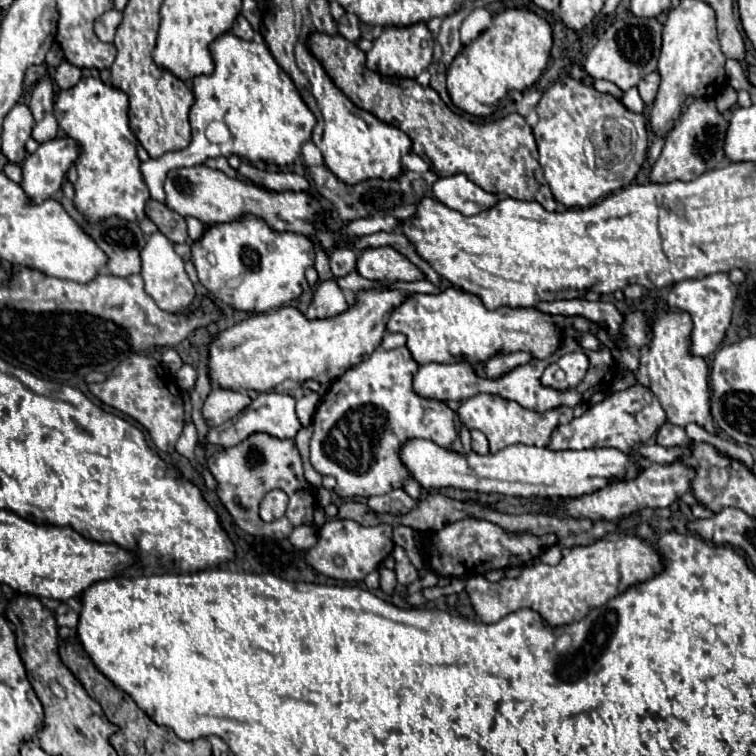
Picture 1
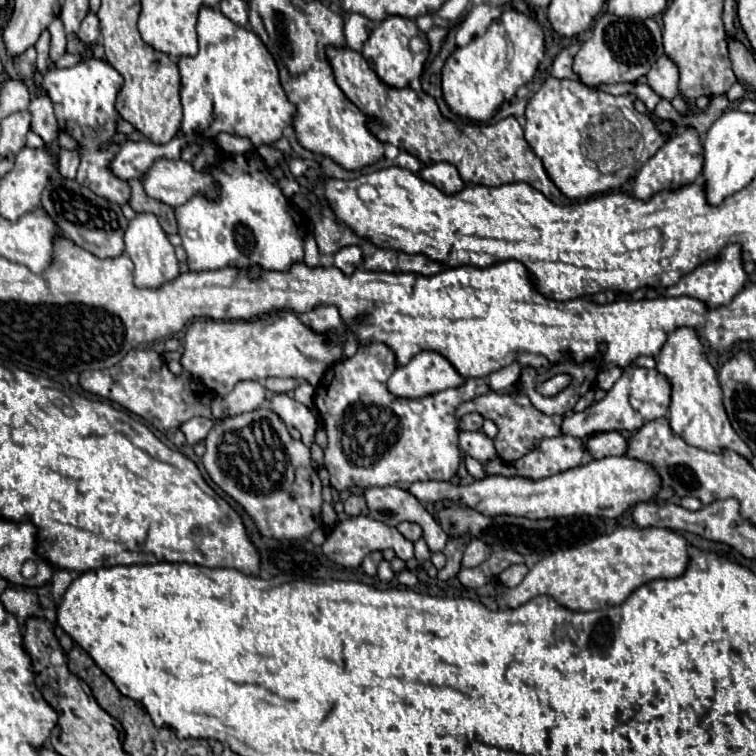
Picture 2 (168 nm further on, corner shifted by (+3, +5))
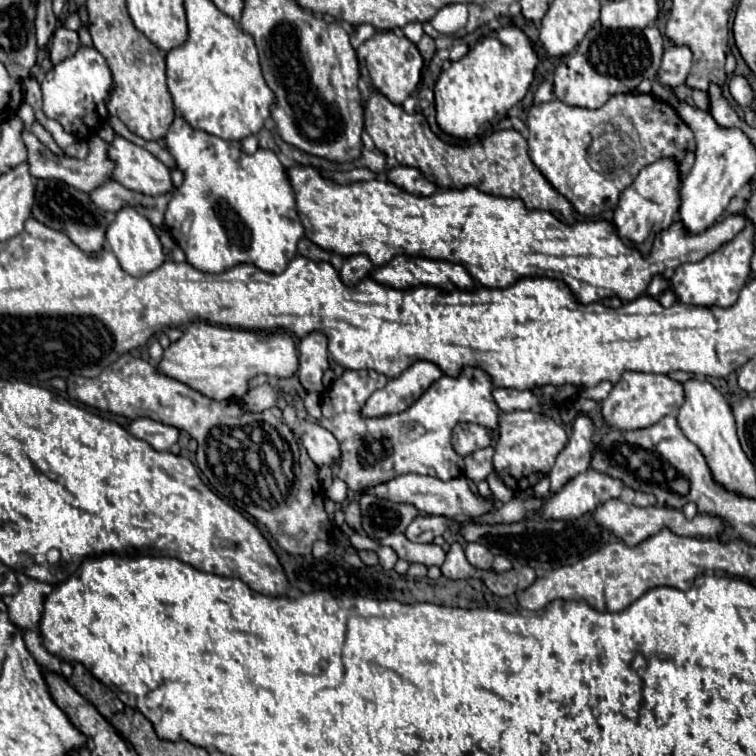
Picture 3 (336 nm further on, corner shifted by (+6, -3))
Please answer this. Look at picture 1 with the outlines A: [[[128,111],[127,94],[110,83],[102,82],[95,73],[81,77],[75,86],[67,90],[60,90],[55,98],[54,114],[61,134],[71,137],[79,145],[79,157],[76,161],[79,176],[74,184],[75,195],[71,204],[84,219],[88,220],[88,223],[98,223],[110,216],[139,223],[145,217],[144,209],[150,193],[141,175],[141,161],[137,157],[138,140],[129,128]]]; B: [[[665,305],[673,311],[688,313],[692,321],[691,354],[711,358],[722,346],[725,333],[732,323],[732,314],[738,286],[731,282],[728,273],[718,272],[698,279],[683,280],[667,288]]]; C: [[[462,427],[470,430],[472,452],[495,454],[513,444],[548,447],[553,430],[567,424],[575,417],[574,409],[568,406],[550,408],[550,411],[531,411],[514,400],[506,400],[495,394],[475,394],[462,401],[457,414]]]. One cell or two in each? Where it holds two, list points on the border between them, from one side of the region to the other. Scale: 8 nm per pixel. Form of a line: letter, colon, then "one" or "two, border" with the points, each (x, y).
A: one
B: one
C: two, border (470, 430), (478, 429), (483, 434), (488, 442), (490, 452)

